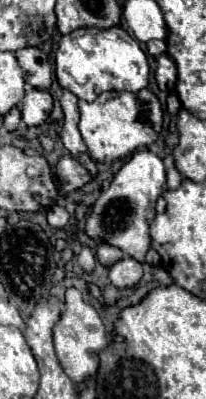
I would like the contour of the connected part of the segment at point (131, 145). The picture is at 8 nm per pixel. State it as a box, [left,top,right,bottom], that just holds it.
[79,89,163,163]

